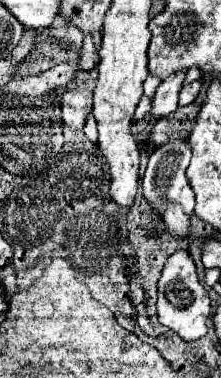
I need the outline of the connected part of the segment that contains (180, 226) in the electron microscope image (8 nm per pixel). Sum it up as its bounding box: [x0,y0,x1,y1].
[163,204,189,236]

